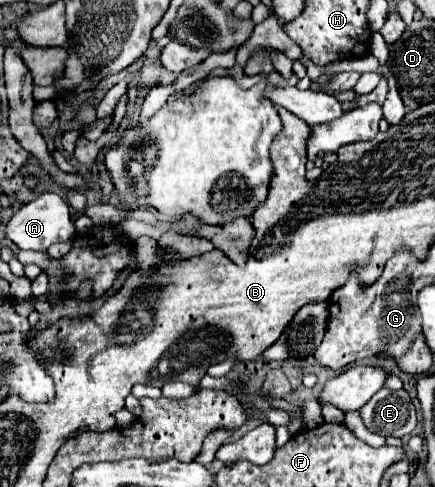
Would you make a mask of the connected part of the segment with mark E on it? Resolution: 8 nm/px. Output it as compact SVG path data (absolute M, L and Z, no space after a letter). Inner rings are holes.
M383 388L357 412L373 434L385 438L409 436L417 424L415 406L411 404L407 390Z

